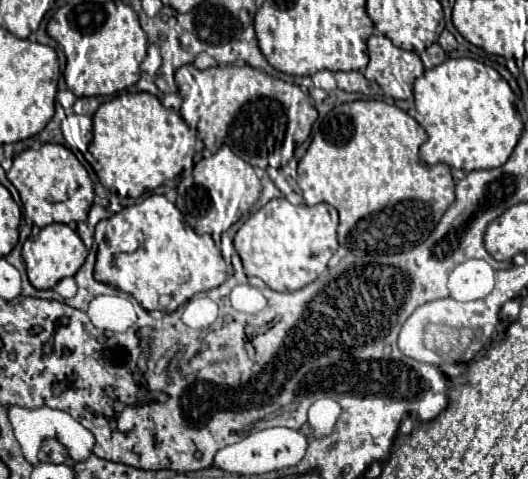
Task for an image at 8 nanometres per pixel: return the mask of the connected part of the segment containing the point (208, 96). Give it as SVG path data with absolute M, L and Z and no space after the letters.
M187 64L175 70L175 82L182 98L180 114L186 122L198 122L198 137L205 148L217 152L221 146L229 146L251 166L267 168L271 154L279 158L279 166L287 164L293 158L293 146L309 138L317 118L317 110L311 102L303 100L303 91L298 85L271 78L251 66L215 66L199 70Z

